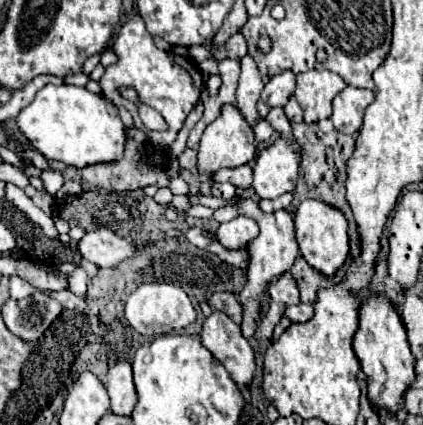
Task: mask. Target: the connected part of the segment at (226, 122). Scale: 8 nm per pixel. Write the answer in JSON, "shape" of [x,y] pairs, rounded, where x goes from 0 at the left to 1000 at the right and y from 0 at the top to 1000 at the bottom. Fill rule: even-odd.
{"shape":[[[527,247],[518,275],[504,289],[494,289],[489,304],[480,308],[470,341],[470,379],[466,379],[470,407],[504,412],[527,393],[570,393],[593,374],[603,374],[603,365],[608,365],[608,346],[603,346],[603,318],[593,294],[556,247]]]}

